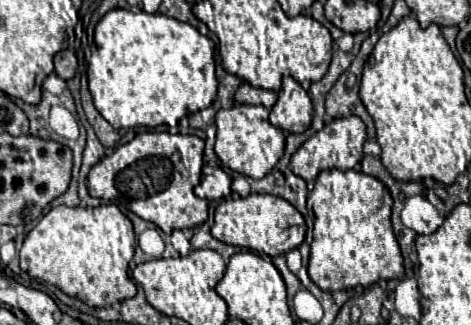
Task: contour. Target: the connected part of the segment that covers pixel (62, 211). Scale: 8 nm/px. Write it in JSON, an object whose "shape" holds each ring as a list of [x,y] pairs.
{"shape":[[[60,205],[50,209],[40,219],[40,223],[26,235],[24,245],[20,249],[20,267],[30,277],[56,285],[66,295],[84,301],[88,307],[104,309],[110,307],[112,303],[120,303],[136,295],[136,285],[128,277],[128,265],[132,261],[134,247],[136,247],[136,235],[132,229],[132,221],[116,205],[100,205],[96,209]]]}

